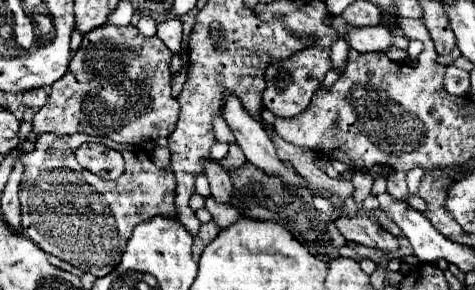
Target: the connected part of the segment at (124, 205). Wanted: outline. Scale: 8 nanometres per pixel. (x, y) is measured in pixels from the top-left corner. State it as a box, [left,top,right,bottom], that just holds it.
[19,134,177,268]

